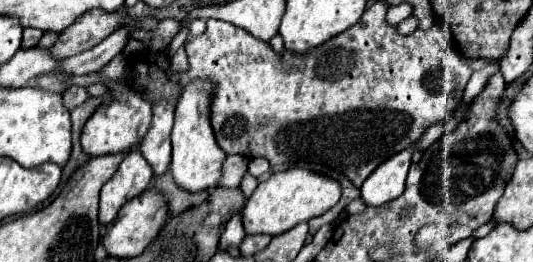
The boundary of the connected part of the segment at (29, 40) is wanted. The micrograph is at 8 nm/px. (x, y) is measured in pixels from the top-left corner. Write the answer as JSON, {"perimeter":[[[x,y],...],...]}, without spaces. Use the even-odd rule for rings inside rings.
{"perimeter":[[[25,28],[23,30],[23,42],[21,42],[21,48],[33,48],[37,46],[37,42],[41,40],[43,32],[37,30],[37,28]]]}

